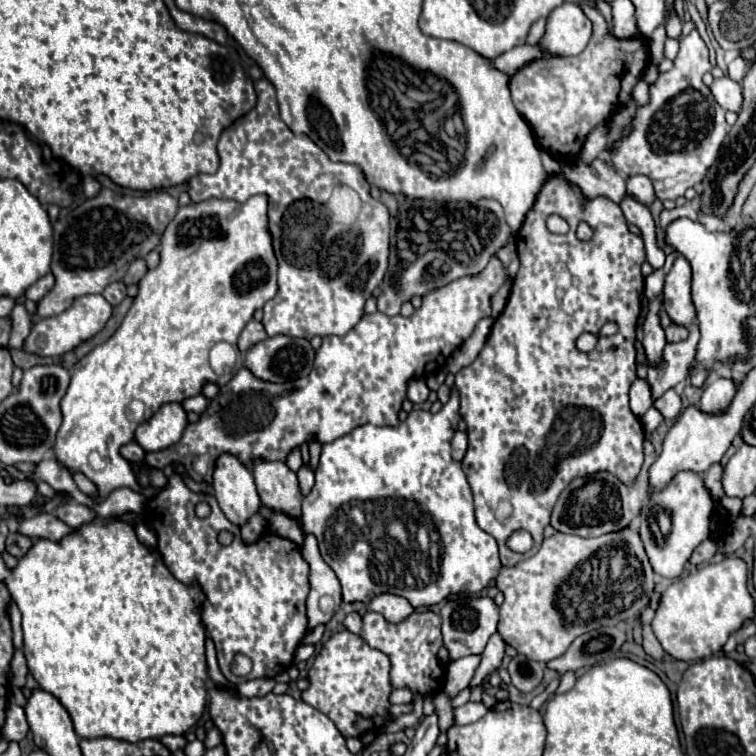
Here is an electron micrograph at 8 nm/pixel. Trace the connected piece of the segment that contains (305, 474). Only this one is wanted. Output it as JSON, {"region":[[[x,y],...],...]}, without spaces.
{"region":[[[301,467],[299,469],[299,473],[297,473],[297,479],[299,479],[299,487],[301,487],[301,495],[305,497],[305,495],[309,495],[309,491],[313,489],[313,471],[309,469],[309,467]]]}

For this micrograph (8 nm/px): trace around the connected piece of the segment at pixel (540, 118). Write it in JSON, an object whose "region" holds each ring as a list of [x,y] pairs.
{"region":[[[579,5],[593,21],[593,37],[585,51],[575,57],[537,59],[521,67],[509,81],[513,103],[533,127],[539,145],[563,161],[573,159],[581,151],[589,131],[615,111],[617,101],[623,105],[631,97],[631,87],[639,81],[649,57],[645,41],[639,37],[615,39],[607,33],[605,19],[595,7]]]}

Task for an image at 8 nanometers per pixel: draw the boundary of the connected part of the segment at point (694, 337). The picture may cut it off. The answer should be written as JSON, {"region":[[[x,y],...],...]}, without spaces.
{"region":[[[697,325],[691,327],[691,335],[681,345],[666,343],[661,365],[649,367],[647,373],[649,387],[653,387],[653,401],[659,399],[667,389],[673,389],[677,383],[689,377],[689,367],[693,367],[693,355],[697,353],[697,343],[699,343]]]}

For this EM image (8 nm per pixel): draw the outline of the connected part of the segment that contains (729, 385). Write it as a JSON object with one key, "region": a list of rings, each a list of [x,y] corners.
{"region":[[[717,377],[713,383],[709,383],[701,397],[701,411],[705,413],[719,413],[729,407],[733,401],[733,395],[737,391],[737,383],[733,379]]]}

